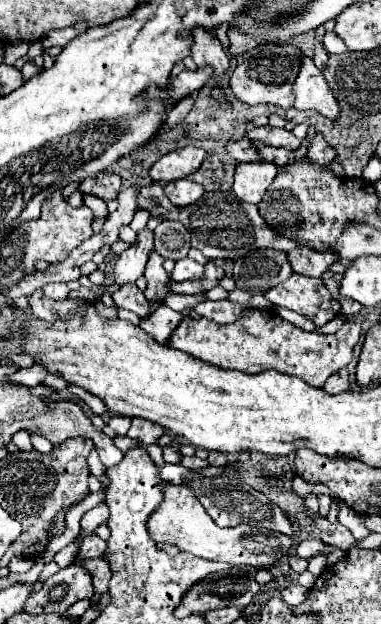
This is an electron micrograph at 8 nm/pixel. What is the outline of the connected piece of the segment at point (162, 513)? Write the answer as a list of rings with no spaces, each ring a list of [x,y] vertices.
[[[170,486],[164,492],[162,506],[150,516],[148,530],[152,532],[152,538],[162,544],[174,544],[178,550],[192,552],[198,558],[204,560],[216,560],[216,562],[228,562],[228,564],[240,564],[240,566],[270,566],[274,562],[280,562],[290,550],[292,550],[292,538],[264,530],[264,528],[252,528],[250,524],[240,524],[232,528],[220,528],[208,512],[202,508],[200,500],[188,486]]]

